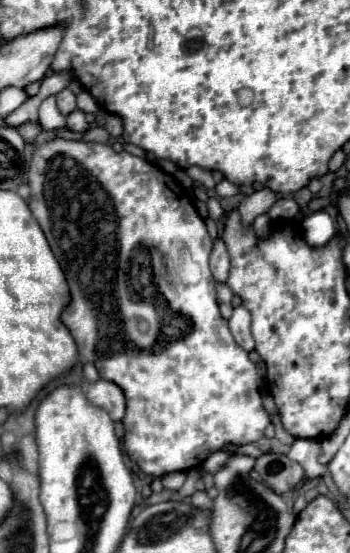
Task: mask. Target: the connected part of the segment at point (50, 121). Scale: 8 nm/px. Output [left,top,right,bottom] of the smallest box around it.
[40,96,66,130]

